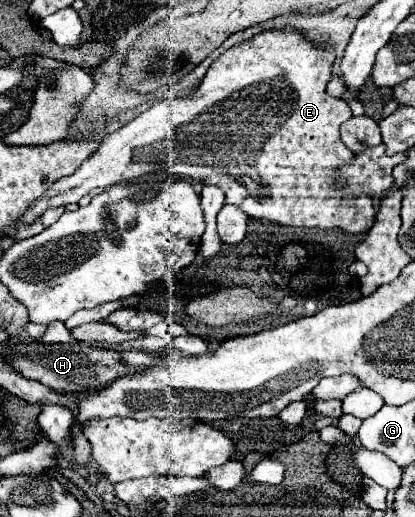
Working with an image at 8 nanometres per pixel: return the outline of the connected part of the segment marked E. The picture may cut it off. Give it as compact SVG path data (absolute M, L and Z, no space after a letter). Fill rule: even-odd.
M291 27L263 31L253 39L227 49L211 63L201 85L189 97L161 101L119 131L107 135L99 149L85 159L73 175L59 179L45 195L35 199L19 223L31 225L47 209L77 203L97 187L131 183L141 175L167 171L171 175L221 187L227 203L237 205L255 219L291 227L341 227L349 233L367 231L375 217L375 201L369 195L349 197L347 191L341 191L335 185L339 169L355 155L339 139L339 127L351 117L351 109L343 99L325 93L325 85L331 79L333 59L335 55L331 47L313 47Z

